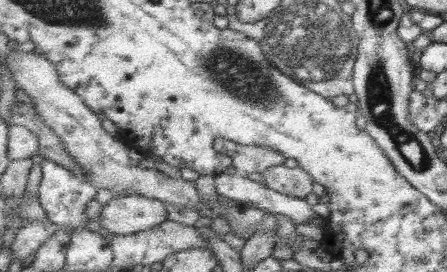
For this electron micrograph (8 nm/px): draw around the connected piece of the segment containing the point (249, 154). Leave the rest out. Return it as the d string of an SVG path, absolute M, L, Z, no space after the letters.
M219 138L215 145L233 158L239 174L266 173L269 168L286 164L288 156L267 146L238 144L230 139Z

